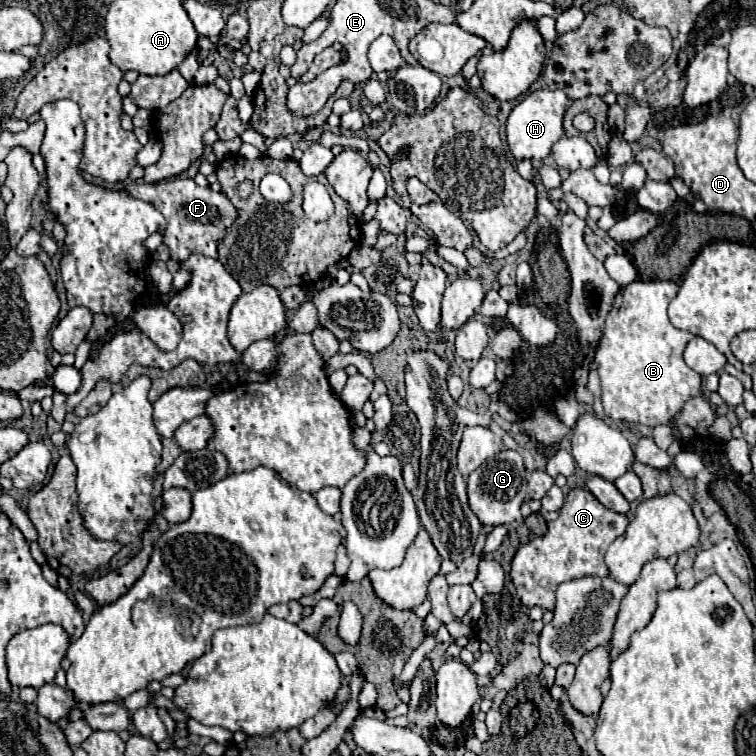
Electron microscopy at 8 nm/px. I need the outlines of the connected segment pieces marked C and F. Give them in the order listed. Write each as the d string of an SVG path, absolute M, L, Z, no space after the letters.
M576 487L576 489L570 489L570 493L566 495L566 503L564 507L560 509L560 515L558 519L550 521L548 523L548 531L546 535L542 537L536 537L532 541L528 541L526 545L522 545L512 561L512 583L518 591L518 597L520 601L526 605L526 607L542 607L542 609L554 609L554 603L556 603L556 589L562 581L568 581L568 579L576 579L576 577L582 577L582 575L598 575L598 577L606 577L608 575L608 567L604 563L604 555L606 555L606 549L612 541L616 541L616 537L620 537L628 527L628 517L622 515L622 513L616 513L612 509L606 509L588 489L582 489L582 487Z
M172 179L172 181L160 181L160 183L134 181L124 185L122 191L126 191L130 197L136 197L140 201L154 205L166 217L168 227L162 231L162 241L170 249L170 257L178 263L184 261L190 253L216 257L218 243L226 237L228 227L232 227L240 217L238 209L232 205L226 193L214 191L210 187L198 187L194 179Z

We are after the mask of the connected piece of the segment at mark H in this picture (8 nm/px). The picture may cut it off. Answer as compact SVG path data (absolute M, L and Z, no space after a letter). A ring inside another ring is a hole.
M536 89L526 95L508 115L506 121L506 139L512 155L516 159L534 159L542 161L550 155L552 145L564 135L562 117L568 109L570 99L564 91L550 91L550 89Z

